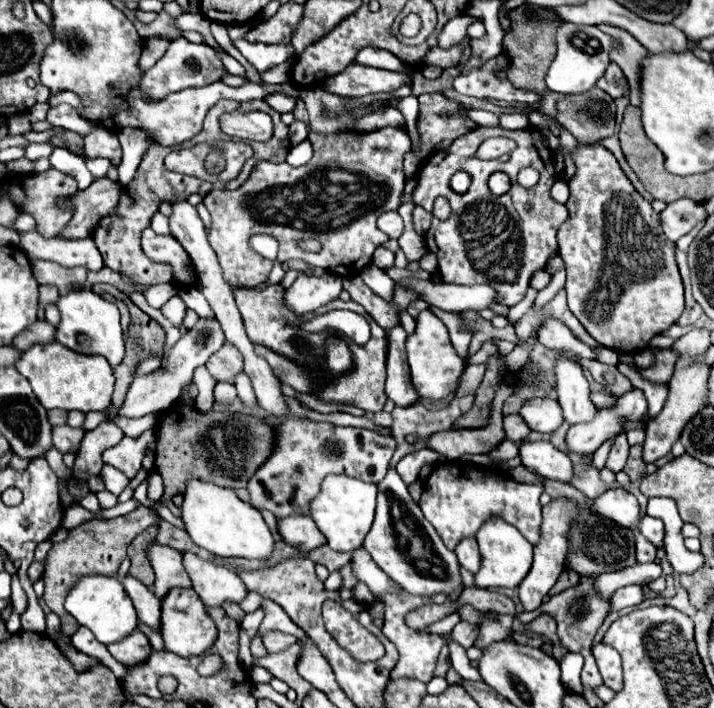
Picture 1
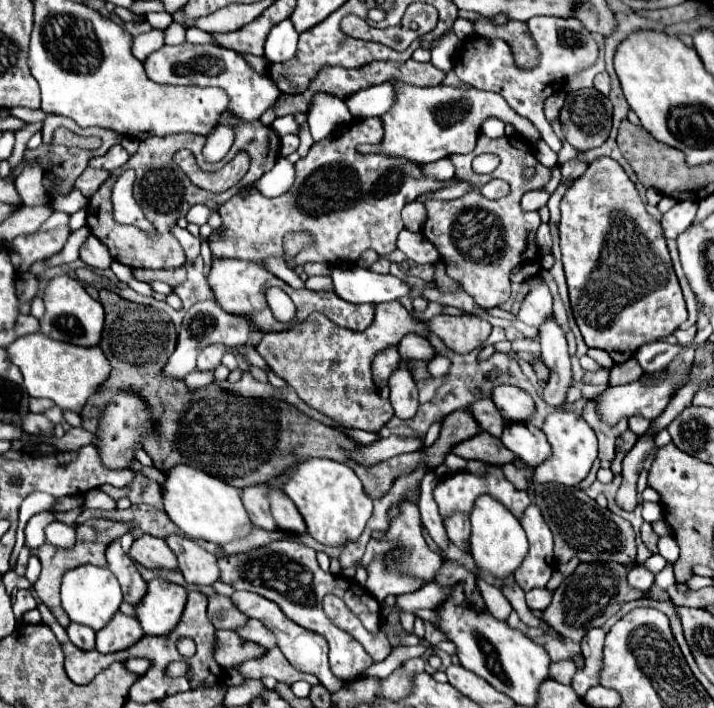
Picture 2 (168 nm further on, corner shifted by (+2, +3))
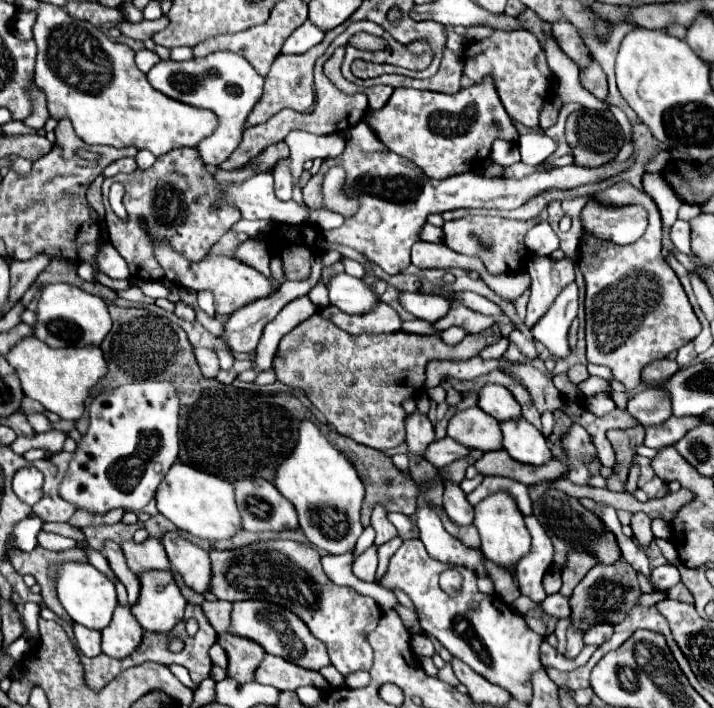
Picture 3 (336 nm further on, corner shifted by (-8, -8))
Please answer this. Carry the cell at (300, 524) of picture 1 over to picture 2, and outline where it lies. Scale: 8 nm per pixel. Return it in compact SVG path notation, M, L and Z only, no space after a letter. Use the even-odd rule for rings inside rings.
M261 483L245 489L241 497L251 521L257 527L267 531L281 529L287 533L307 533L299 509L281 489L269 489L267 483Z

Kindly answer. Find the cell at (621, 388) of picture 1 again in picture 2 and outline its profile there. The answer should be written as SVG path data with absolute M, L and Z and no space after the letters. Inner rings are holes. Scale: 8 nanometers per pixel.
M631 357L631 359L621 363L621 365L615 365L611 369L611 377L609 377L609 385L623 385L623 383L633 383L637 381L639 377L643 375L643 369L639 367L637 359Z

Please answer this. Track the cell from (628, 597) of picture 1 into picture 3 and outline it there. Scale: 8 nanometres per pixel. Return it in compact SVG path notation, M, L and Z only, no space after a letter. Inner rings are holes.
M665 564L665 566L659 566L659 568L651 570L651 578L657 586L667 590L667 588L671 588L679 582L679 570L673 564Z

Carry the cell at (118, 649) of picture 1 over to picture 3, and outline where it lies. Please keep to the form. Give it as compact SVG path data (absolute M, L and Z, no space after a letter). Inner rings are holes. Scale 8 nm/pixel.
M117 604L111 624L101 634L103 652L111 658L125 658L139 646L139 640L143 638L143 628L139 628L139 622L131 614L129 606Z

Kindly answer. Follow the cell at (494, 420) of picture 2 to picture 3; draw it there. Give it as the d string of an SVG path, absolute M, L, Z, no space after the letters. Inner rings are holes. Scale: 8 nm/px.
M477 406L457 412L449 420L447 436L461 440L461 444L465 444L467 448L479 448L483 452L503 448L499 422L495 418L487 416Z

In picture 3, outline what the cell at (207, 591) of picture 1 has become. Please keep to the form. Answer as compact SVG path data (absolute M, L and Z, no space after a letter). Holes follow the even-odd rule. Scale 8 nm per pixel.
M165 532L161 542L167 550L171 572L181 574L185 584L195 592L207 592L207 584L211 580L209 554L177 532Z

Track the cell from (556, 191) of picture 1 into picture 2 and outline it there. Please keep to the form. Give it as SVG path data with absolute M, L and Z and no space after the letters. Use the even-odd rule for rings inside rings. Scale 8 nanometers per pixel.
M541 189L541 191L527 191L521 197L521 209L523 211L537 211L537 209L541 209L541 207L547 205L549 197L551 195L545 189Z

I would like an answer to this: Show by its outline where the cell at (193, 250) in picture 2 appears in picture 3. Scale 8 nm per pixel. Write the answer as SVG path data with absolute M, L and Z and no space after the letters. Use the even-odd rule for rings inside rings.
M251 238L247 242L243 242L235 254L235 258L239 258L241 262L253 266L257 272L263 272L263 276L267 276L267 280L271 284L277 284L271 276L271 270L269 270L269 252L267 252L267 244L259 238Z

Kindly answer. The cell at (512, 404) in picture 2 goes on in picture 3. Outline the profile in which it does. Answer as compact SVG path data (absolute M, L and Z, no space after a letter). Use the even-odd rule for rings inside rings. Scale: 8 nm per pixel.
M487 384L485 388L481 388L477 406L499 422L521 418L519 404L515 404L515 398L511 396L511 392L507 392L507 388L501 384Z

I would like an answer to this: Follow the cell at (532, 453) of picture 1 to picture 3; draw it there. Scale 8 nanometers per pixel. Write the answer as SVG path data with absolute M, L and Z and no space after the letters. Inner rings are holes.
M525 418L505 420L499 426L503 432L503 448L513 460L539 466L553 458L543 434Z

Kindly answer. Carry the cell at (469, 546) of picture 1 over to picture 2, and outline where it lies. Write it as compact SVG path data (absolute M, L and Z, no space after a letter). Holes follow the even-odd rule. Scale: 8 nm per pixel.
M453 515L449 517L449 521L445 521L445 529L449 535L449 541L455 543L461 551L467 551L469 547L469 537L471 537L471 523L467 515Z

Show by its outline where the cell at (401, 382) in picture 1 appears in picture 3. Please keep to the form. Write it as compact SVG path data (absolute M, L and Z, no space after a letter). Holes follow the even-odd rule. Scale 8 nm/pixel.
M415 410L407 422L407 452L413 454L417 460L425 460L425 450L431 442L435 442L435 430L427 416Z

